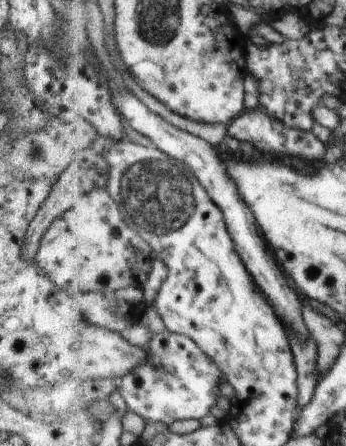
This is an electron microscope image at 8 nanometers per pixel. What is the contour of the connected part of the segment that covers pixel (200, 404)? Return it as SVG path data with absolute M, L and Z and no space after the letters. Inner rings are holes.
M167 329L164 333L155 334L155 339L145 346L149 349L149 361L145 365L131 371L121 381L121 392L128 401L128 407L148 422L177 423L177 421L189 419L203 419L211 413L211 409L219 403L223 397L223 383L228 381L220 365L204 349L190 337Z

